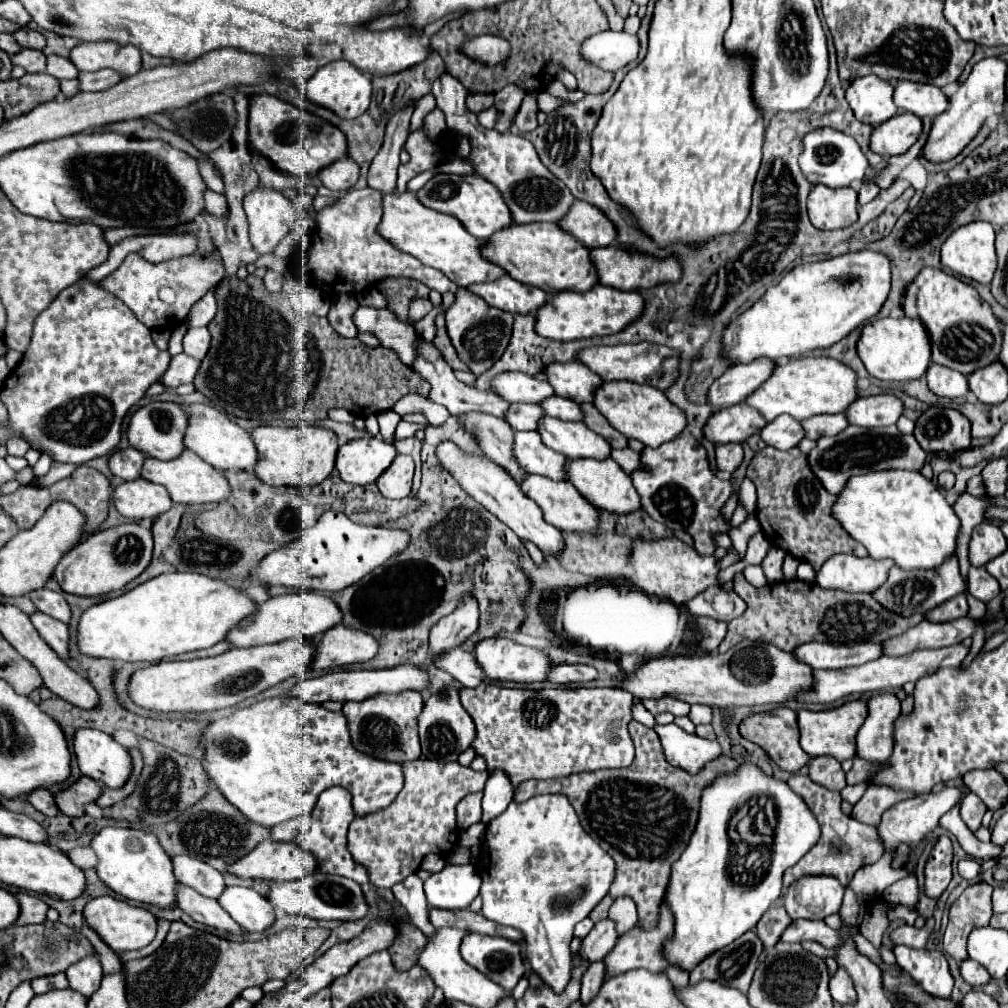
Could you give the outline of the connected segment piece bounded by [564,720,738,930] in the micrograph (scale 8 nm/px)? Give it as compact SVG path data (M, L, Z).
M632 720L630 736L636 746L636 758L630 768L584 772L564 778L564 796L574 806L584 830L616 860L618 872L610 896L628 896L638 908L638 924L644 930L656 926L662 896L668 884L668 868L682 856L698 822L700 796L718 776L738 770L738 762L720 756L708 764L702 774L690 776L682 768L666 762L660 738L652 728Z

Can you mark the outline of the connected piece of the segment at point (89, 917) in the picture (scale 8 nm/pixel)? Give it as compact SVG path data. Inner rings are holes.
M110 896L94 898L84 908L84 922L102 938L104 944L108 944L114 952L128 952L128 950L140 950L148 946L156 936L156 918L144 910L134 908L124 900L116 900Z

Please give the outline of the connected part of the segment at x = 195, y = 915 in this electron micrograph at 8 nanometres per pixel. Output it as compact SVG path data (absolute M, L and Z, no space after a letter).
M178 884L178 908L182 912L186 912L188 916L192 916L192 920L196 920L204 926L224 930L234 936L246 934L246 930L242 926L238 926L232 920L232 916L218 904L218 900L204 898L202 894L198 894L192 888L186 888L182 884Z

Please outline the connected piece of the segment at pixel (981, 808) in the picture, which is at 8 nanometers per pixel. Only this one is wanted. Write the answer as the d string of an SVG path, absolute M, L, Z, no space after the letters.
M972 792L960 804L960 816L972 832L976 832L980 828L980 822L982 822L982 816L986 810L988 810L986 804Z

